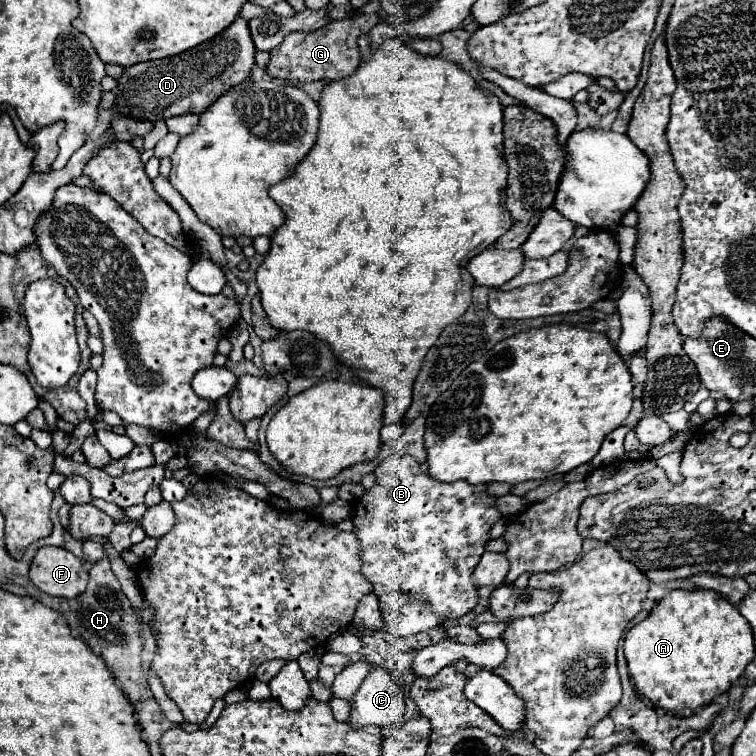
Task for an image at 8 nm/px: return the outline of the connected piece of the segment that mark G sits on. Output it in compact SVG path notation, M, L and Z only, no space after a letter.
M377 14L367 16L351 16L345 20L331 22L315 32L301 32L301 34L289 34L277 50L271 50L271 62L267 64L267 72L275 78L291 80L291 82L313 82L313 80L341 80L353 74L359 60L359 48L357 38L361 34L367 34L377 24Z

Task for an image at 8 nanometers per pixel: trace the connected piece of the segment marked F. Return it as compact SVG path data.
M43 546L37 550L29 578L43 592L61 598L75 598L87 588L87 574L81 560L65 548Z

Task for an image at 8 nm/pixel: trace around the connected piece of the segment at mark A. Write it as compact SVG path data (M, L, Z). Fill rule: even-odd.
M671 590L661 598L645 620L635 624L625 634L625 658L629 664L631 680L641 696L651 700L653 706L679 712L683 708L695 710L703 704L713 702L717 696L727 692L731 684L743 674L745 666L755 658L753 634L749 622L739 610L723 596L713 590Z

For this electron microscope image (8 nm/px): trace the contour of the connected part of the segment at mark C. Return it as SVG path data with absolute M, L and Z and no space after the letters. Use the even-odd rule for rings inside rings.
M373 666L351 698L349 722L361 726L389 726L403 718L405 688L397 684L391 670Z

